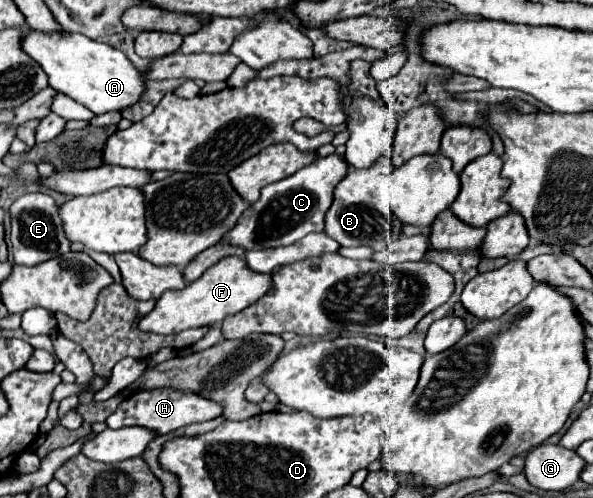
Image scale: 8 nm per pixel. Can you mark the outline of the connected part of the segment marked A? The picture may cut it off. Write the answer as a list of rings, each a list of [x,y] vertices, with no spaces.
[[[27,30],[27,38],[23,38],[23,50],[41,64],[53,90],[81,102],[97,116],[131,108],[147,90],[143,72],[139,72],[121,50],[97,40],[89,40],[83,34],[43,34]]]

